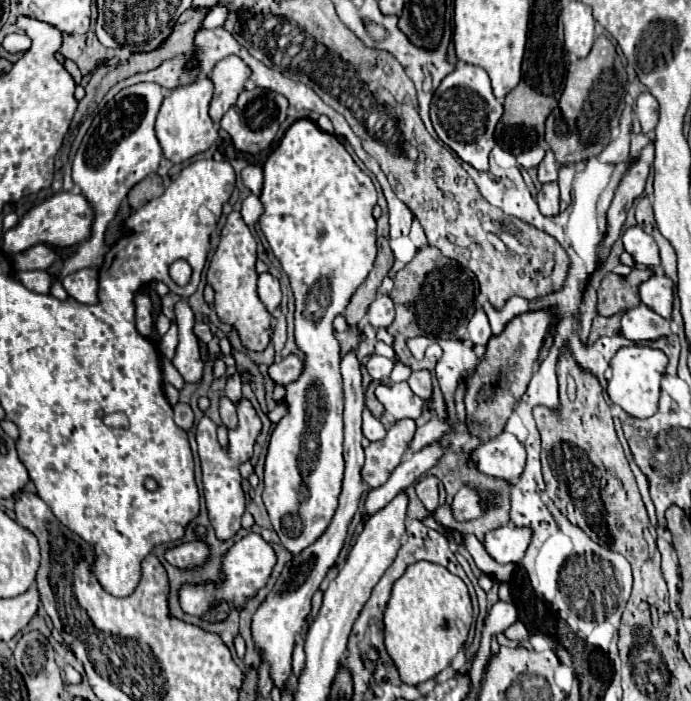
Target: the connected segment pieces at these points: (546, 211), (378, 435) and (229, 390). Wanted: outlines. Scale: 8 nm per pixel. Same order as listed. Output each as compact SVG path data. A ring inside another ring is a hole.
M552 181L552 183L544 183L536 195L536 201L538 201L538 207L540 207L540 213L542 215L556 215L558 213L558 205L560 205L560 199L558 199L558 185Z
M364 409L364 415L362 415L362 432L370 441L380 441L386 435L386 429L380 423L380 419L376 419L368 409Z
M236 373L234 377L230 377L230 379L228 379L228 383L226 383L226 397L228 397L234 405L238 405L238 403L242 401L240 385L242 385L242 379L240 379L240 375L238 375L238 373Z

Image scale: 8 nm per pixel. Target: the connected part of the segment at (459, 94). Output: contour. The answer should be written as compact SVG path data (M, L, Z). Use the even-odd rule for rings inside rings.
M458 63L456 69L442 79L430 103L430 119L440 141L478 171L488 169L488 155L496 145L494 129L502 113L504 107L492 93L488 73L482 67L468 63Z

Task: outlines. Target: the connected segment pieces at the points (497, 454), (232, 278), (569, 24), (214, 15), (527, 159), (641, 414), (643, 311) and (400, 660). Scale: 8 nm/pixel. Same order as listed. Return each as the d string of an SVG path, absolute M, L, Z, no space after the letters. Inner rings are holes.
M502 431L490 441L476 439L472 441L472 447L466 451L474 453L478 469L486 475L516 481L526 467L526 449L512 433ZM472 447L476 447L476 451L472 451Z
M232 211L228 215L228 221L222 229L220 245L210 261L206 281L216 291L216 313L222 323L232 325L238 331L238 337L242 345L250 351L264 351L272 337L272 315L262 305L258 293L256 293L256 279L258 273L254 269L256 263L256 241L242 221L242 215L238 211Z
M570 1L562 9L566 49L576 57L586 57L594 45L594 17L592 9L582 1Z
M218 3L218 5L216 5L216 7L206 15L206 19L204 19L202 27L206 27L206 29L220 27L220 25L224 25L224 21L226 21L226 5Z
M536 147L536 149L532 149L532 151L524 151L516 157L518 159L518 163L524 167L524 169L532 169L536 167L540 161L542 161L542 157L544 157L544 149L542 147Z
M630 345L622 347L610 367L612 367L612 379L608 381L608 395L612 403L620 405L628 415L646 419L652 417L658 411L658 397L660 397L660 379L666 371L666 355L658 349L650 349L644 345Z
M638 305L622 315L622 335L628 341L656 341L662 337L670 337L670 323L656 315L646 305Z
M430 561L410 565L394 583L392 597L384 611L386 651L396 663L400 679L406 685L418 685L442 673L466 641L472 619L470 595L460 577Z

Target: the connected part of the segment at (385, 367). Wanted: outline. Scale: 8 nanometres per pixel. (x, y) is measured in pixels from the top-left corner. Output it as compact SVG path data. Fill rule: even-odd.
M372 355L370 361L366 363L366 369L370 373L372 379L378 379L378 381L386 381L390 377L390 371L392 371L394 363L386 357L378 357L378 355Z

